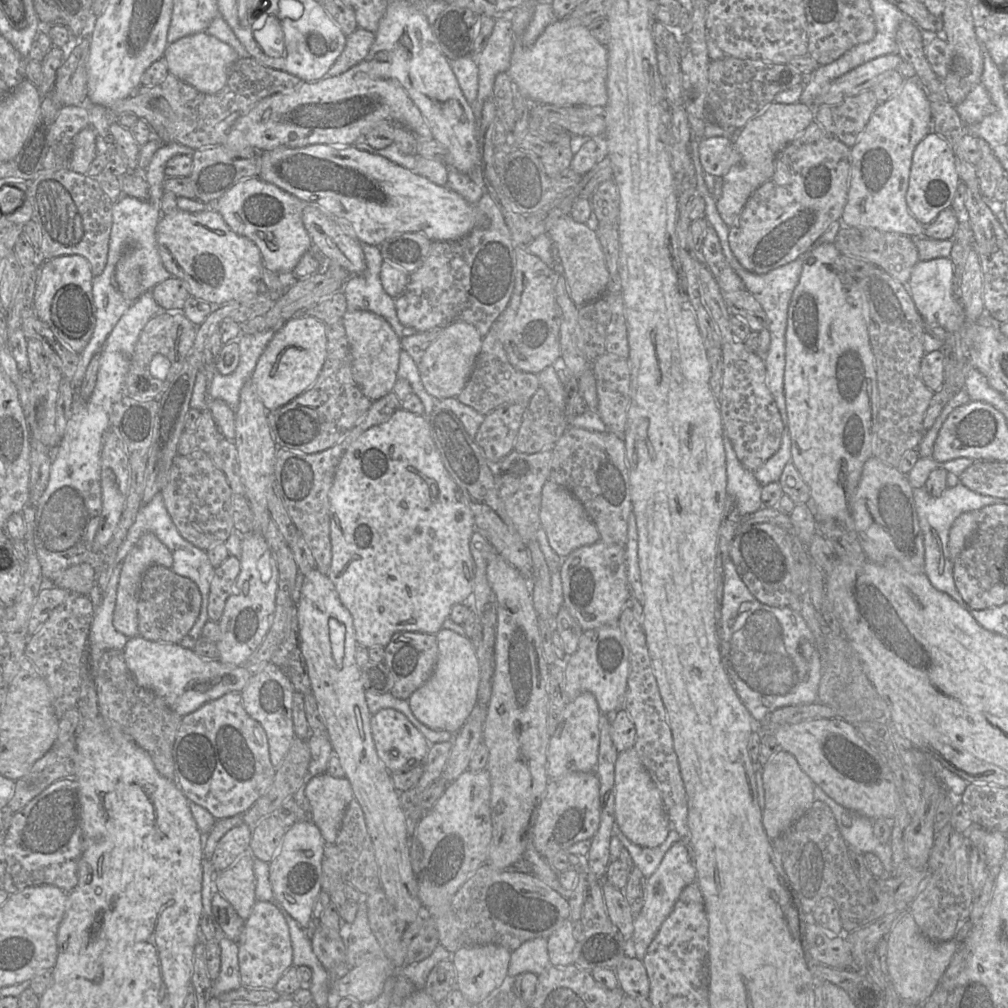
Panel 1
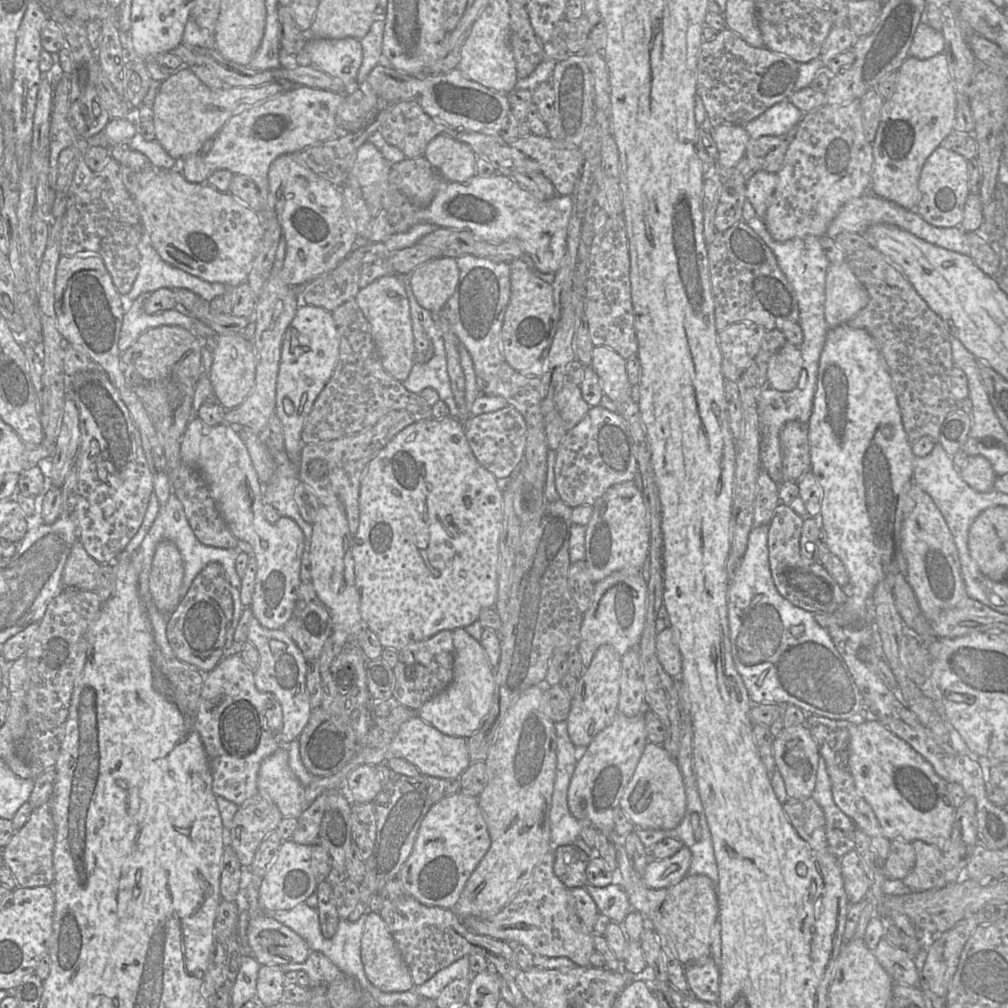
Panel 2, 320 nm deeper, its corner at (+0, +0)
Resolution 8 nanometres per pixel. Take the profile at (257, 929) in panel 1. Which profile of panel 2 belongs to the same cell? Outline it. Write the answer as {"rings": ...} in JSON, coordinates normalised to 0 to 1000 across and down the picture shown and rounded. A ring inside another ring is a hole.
{"rings":[[[259,957],[254,973],[254,992],[258,998],[269,998],[281,992],[282,964],[279,957]]]}

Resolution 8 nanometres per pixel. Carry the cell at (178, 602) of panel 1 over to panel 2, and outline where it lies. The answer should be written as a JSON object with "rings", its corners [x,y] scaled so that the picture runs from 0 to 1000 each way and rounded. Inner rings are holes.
{"rings":[[[209,558],[193,572],[184,591],[167,609],[165,631],[173,651],[200,668],[211,665],[222,653],[224,627],[232,606],[229,582],[221,562]]]}

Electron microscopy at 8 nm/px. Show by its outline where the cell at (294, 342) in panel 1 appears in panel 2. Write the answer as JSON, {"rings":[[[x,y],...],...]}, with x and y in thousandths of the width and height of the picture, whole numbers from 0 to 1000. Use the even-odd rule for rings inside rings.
{"rings":[[[298,300],[281,334],[274,386],[274,411],[281,422],[283,446],[288,456],[295,462],[302,440],[299,431],[303,417],[313,397],[330,372],[336,354],[336,344],[336,331],[329,310]],[[283,395],[287,395],[292,401],[291,412],[283,410],[281,402]]]}

